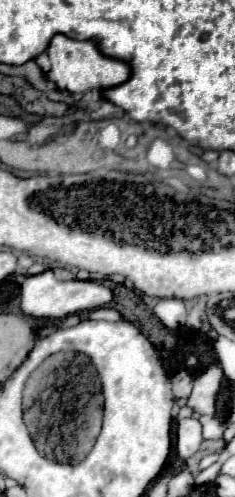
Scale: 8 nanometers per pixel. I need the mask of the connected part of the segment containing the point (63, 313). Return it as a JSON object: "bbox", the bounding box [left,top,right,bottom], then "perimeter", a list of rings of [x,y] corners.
{"bbox":[20,270,112,320],"perimeter":[[[46,270],[42,274],[24,278],[20,298],[22,298],[20,308],[24,314],[38,320],[60,320],[74,312],[92,310],[108,304],[112,300],[112,290],[94,280],[58,280],[54,270]]]}

